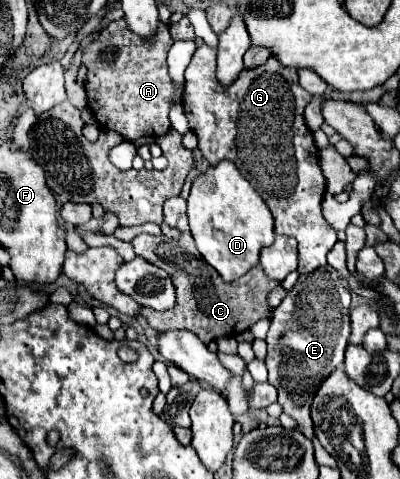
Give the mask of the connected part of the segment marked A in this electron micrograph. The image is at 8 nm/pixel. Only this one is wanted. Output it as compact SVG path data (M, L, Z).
M123 18L113 20L93 42L83 46L81 60L87 68L87 110L99 126L121 134L129 142L141 136L159 138L171 128L169 106L181 96L167 72L167 52L171 46L173 38L167 24L161 24L157 34L145 42L127 28Z

